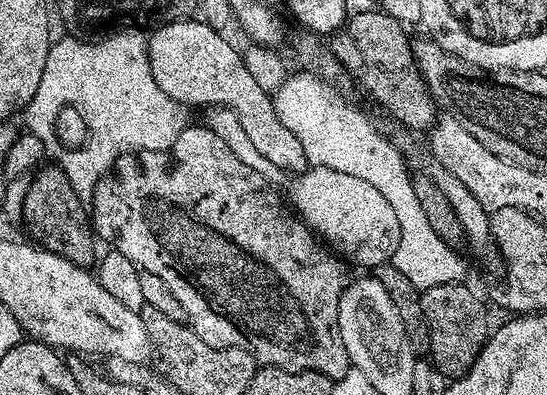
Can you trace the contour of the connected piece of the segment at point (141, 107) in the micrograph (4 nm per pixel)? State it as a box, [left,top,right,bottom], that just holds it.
[21,29,189,195]

